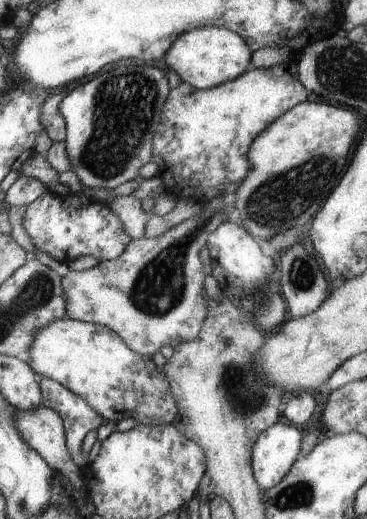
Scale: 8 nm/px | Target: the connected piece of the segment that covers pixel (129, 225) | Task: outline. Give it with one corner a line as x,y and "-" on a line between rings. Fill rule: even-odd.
126,195
114,197
106,204
120,218
126,234
131,239
139,239
145,236
146,225
151,217
142,209
142,203
140,202
140,199
136,199
132,195

